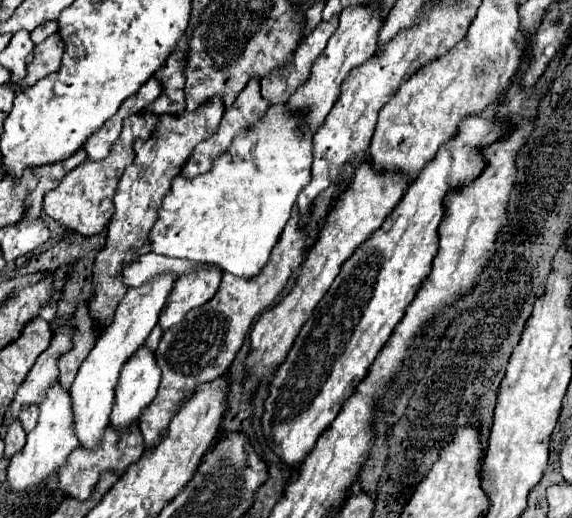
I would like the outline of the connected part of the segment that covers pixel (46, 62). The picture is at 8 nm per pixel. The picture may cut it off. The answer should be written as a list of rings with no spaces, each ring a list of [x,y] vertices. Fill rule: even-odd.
[[[52,34],[50,38],[46,38],[42,44],[38,44],[34,48],[34,62],[28,64],[26,78],[22,78],[22,82],[18,82],[16,86],[22,86],[22,88],[24,86],[32,86],[40,78],[56,72],[58,66],[60,66],[62,54],[64,54],[62,38],[58,34]]]

